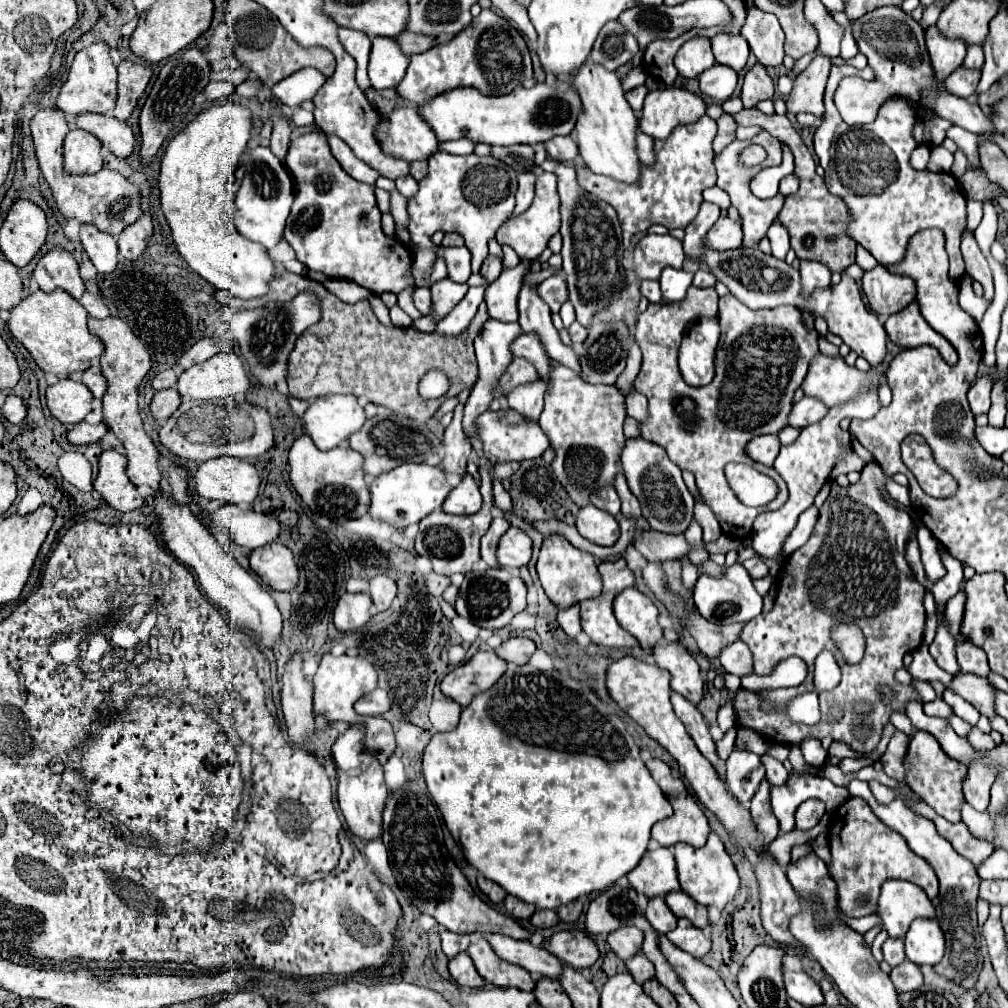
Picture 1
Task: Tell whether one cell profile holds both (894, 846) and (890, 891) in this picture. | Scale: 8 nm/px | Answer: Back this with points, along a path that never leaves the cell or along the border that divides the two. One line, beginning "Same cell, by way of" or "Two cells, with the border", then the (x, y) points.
Two cells, with the border (874, 913), (881, 886), (888, 879), (901, 879), (912, 882), (923, 888), (929, 900), (935, 902)

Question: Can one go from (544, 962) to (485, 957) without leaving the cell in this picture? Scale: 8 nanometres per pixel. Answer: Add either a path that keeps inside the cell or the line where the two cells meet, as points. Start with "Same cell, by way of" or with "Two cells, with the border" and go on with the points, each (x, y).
Two cells, with the border (484, 936), (500, 959), (525, 968), (527, 972), (531, 973)

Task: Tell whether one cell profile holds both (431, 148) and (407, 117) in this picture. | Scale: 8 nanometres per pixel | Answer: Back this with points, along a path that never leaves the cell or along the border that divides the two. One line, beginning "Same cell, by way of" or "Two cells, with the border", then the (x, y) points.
Same cell, by way of (421, 132)

